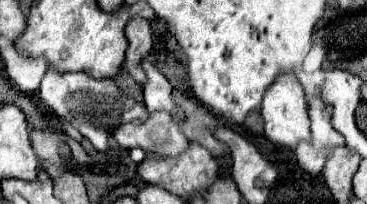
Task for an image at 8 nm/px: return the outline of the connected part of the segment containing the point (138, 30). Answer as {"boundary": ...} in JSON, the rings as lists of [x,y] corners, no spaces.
{"boundary":[[[132,16],[132,20],[126,24],[126,38],[128,38],[128,50],[126,50],[124,68],[138,84],[144,84],[146,74],[142,68],[142,60],[148,56],[152,48],[150,22],[140,16]]]}

